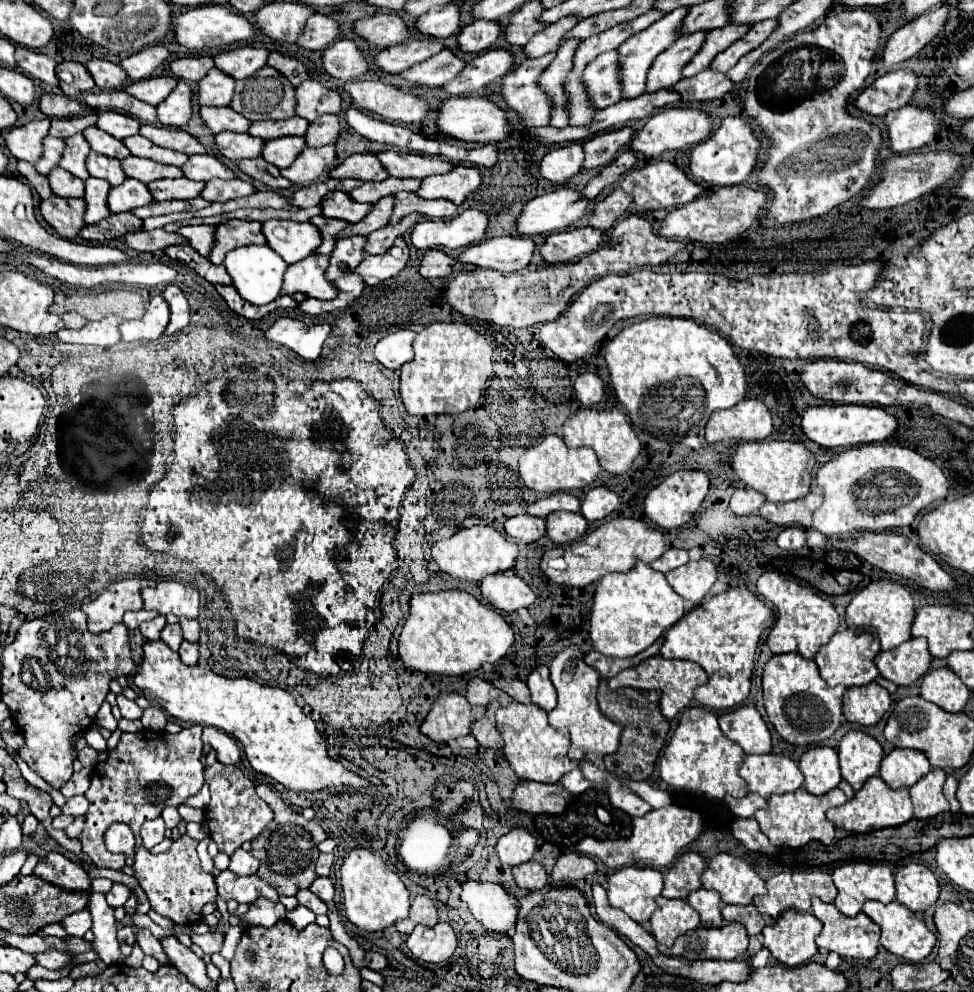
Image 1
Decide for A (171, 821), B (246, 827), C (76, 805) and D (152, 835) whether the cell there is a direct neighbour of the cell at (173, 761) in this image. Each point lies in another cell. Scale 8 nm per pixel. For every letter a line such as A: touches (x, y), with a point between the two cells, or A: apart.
A: touches (166, 807)
B: touches (203, 775)
C: touches (87, 804)
D: touches (142, 826)

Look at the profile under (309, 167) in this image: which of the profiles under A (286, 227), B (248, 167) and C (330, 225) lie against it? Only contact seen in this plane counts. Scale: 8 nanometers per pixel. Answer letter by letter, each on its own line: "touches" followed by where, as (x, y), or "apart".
A: apart
B: touches (285, 178)
C: apart

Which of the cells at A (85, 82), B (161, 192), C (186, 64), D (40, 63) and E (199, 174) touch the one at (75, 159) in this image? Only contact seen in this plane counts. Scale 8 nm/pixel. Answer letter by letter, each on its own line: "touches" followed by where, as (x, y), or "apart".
A: apart
B: apart
C: apart
D: apart
E: apart

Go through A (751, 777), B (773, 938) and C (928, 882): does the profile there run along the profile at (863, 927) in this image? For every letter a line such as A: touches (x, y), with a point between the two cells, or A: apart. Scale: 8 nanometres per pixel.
A: apart
B: touches (821, 926)
C: apart

